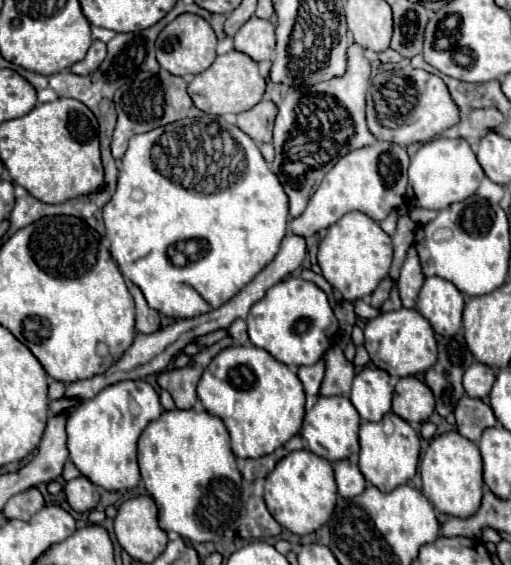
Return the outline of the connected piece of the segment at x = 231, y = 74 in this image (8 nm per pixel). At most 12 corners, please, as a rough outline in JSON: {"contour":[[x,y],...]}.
{"contour":[[240,51],[188,83],[208,115],[242,113],[264,95],[258,65]]}

